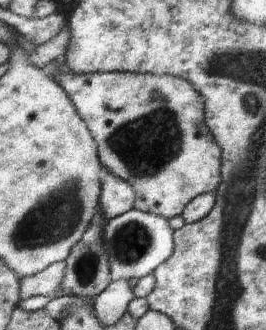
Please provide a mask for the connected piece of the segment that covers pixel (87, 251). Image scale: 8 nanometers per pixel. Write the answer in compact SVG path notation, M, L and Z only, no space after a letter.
M100 208L95 211L95 216L92 218L88 229L83 233L81 240L71 249L69 256L66 258L66 269L60 289L49 296L38 294L30 296L27 300L18 303L18 306L28 311L36 311L43 309L51 300L60 298L65 295L78 296L85 299L94 300L103 292L104 288L111 282L110 270L108 267L106 252L103 248L102 228L106 225Z

